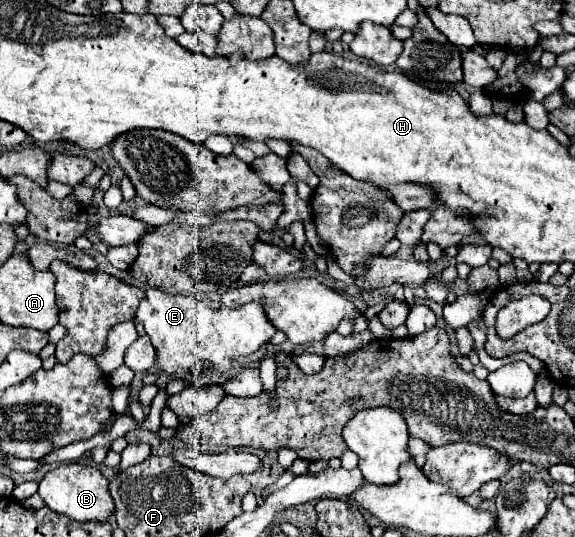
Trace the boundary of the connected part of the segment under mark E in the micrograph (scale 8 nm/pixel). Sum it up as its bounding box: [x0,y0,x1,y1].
[137,287,277,375]

